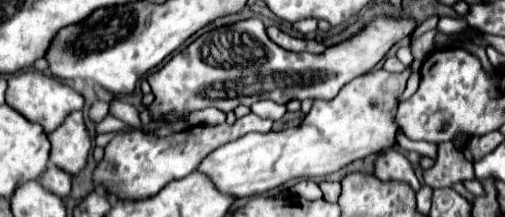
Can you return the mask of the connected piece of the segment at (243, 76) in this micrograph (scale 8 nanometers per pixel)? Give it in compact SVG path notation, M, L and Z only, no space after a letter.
M375 16L351 38L329 46L323 54L311 54L279 48L269 40L263 22L257 18L223 26L199 36L183 52L175 54L163 68L147 76L155 96L153 104L149 106L149 114L153 120L161 120L169 114L185 118L187 114L209 106L231 112L239 104L251 106L263 98L277 104L305 98L331 100L347 82L373 70L385 58L385 54L399 40L411 36L415 28L417 24L411 16Z

